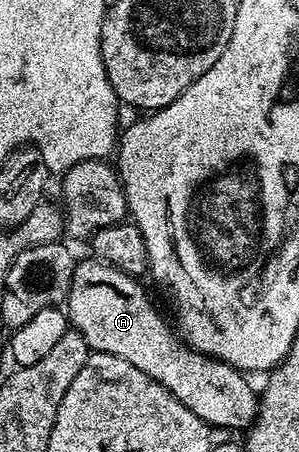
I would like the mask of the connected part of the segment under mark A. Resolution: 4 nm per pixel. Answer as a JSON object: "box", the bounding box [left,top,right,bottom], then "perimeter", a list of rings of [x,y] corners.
{"box":[66,257,258,432],"perimeter":[[[88,257],[85,263],[84,260],[77,262],[76,272],[72,275],[72,288],[68,291],[66,300],[66,314],[71,326],[82,333],[93,352],[110,353],[130,361],[130,365],[142,369],[142,373],[161,383],[172,396],[182,401],[182,405],[186,405],[186,409],[190,409],[190,413],[208,424],[209,428],[229,427],[232,431],[243,432],[251,427],[258,410],[258,391],[248,384],[249,376],[220,359],[189,347],[177,332],[176,336],[168,328],[167,321],[156,312],[147,289],[140,283],[143,282],[137,276],[122,273],[117,267],[102,263],[95,257]]]}

